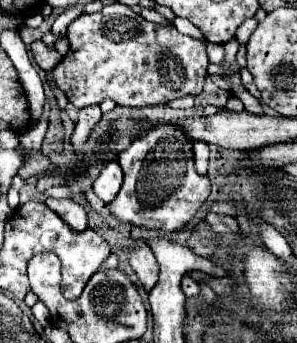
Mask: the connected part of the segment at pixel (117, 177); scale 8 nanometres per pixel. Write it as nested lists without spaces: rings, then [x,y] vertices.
[[[106,162],[106,166],[96,176],[96,180],[92,184],[92,190],[100,200],[104,200],[108,204],[108,202],[112,202],[116,198],[120,186],[122,186],[120,164],[118,162]]]

